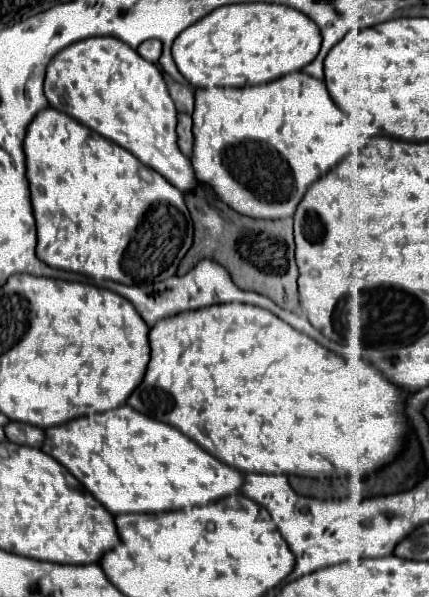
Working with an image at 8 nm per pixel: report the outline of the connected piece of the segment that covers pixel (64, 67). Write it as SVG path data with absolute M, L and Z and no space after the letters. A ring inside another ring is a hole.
M115 37L77 41L57 53L45 77L49 105L133 153L143 165L163 175L181 193L197 187L189 157L177 145L177 109L161 71Z

